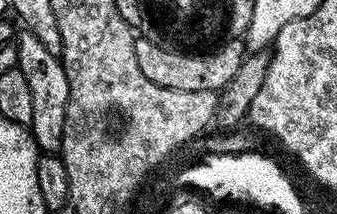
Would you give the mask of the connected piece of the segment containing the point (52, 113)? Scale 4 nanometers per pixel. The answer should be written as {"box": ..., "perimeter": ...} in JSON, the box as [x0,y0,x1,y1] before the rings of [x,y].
{"box":[17,30,69,154],"perimeter":[[[23,30],[18,33],[19,63],[17,67],[29,82],[33,94],[33,122],[29,126],[30,139],[35,141],[36,149],[43,154],[55,154],[63,147],[65,134],[65,114],[69,106],[69,78],[63,69],[59,56],[49,54],[33,34]]]}

